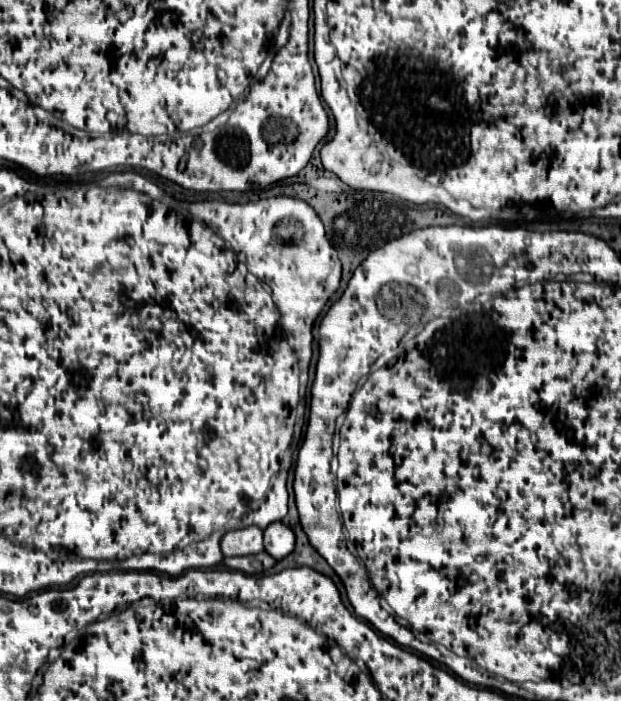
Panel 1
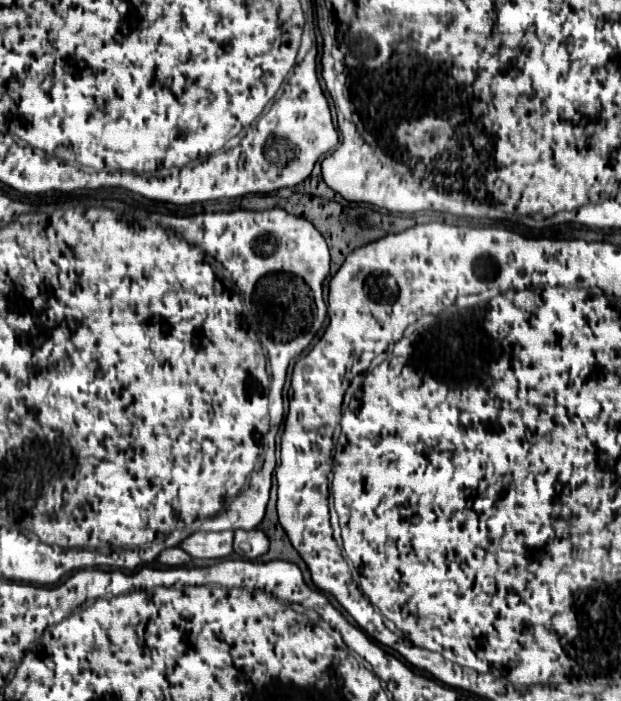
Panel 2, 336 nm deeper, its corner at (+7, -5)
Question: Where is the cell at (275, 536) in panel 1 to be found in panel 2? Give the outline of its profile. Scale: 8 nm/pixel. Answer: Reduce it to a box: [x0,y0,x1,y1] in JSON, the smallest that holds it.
[234,528,270,560]

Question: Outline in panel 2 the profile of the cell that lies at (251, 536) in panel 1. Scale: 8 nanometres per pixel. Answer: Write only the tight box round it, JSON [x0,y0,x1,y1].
[180,532,234,560]

